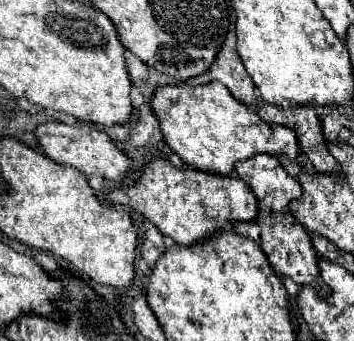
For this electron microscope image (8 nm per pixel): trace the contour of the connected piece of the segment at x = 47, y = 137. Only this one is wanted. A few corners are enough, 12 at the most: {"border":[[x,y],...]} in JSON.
{"border":[[49,121],[37,143],[55,163],[123,181],[131,161],[89,123]]}

